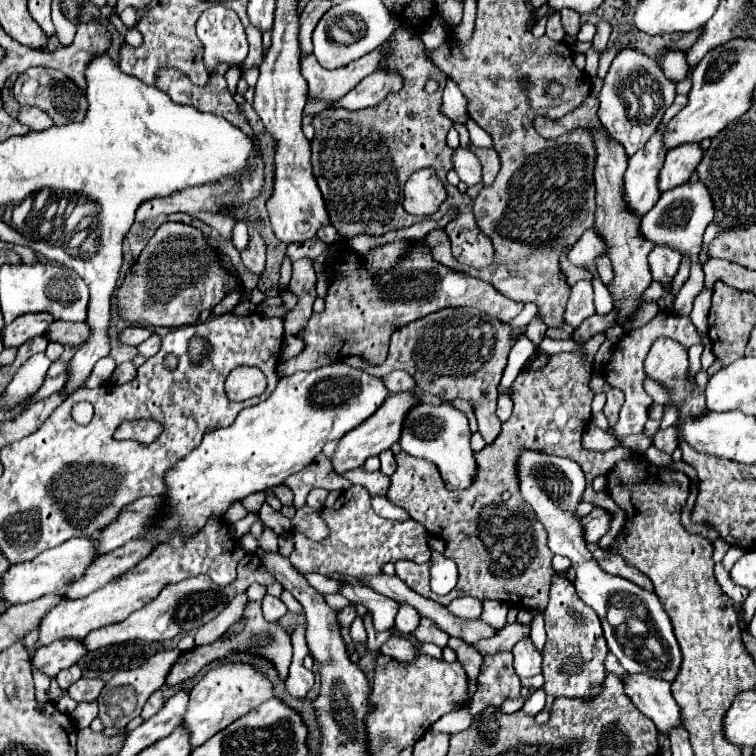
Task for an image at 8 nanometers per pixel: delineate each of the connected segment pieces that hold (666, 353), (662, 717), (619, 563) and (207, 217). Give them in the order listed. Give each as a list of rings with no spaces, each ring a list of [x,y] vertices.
[[[659,338],[645,360],[649,378],[665,384],[673,392],[671,404],[679,406],[679,416],[699,416],[705,412],[705,394],[687,380],[687,366],[687,350],[669,338]]]
[[[627,674],[623,682],[625,694],[633,700],[637,708],[641,708],[645,716],[655,722],[661,734],[669,736],[673,728],[683,726],[681,706],[675,702],[669,682],[661,678],[651,678],[647,674]]]
[[[607,556],[607,558],[599,560],[599,566],[601,566],[605,572],[609,572],[609,574],[621,576],[621,578],[625,578],[625,580],[641,586],[641,588],[645,588],[647,592],[653,592],[653,582],[651,582],[643,572],[639,572],[637,568],[625,564],[625,560],[623,560],[621,556]]]
[[[199,212],[197,218],[211,224],[225,240],[231,240],[233,228],[237,224],[237,220],[233,216],[223,216],[223,214],[213,214],[213,212]]]

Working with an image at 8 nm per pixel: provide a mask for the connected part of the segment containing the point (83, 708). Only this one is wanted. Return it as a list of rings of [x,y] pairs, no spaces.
[[[79,702],[71,718],[75,720],[77,728],[87,728],[93,718],[97,718],[97,702]]]

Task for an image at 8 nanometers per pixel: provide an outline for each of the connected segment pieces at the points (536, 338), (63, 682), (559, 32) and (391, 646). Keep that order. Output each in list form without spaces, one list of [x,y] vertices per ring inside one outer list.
[[[531,320],[529,326],[527,326],[527,330],[525,330],[525,336],[527,336],[535,346],[539,346],[541,340],[545,338],[545,324],[543,324],[541,320]]]
[[[73,664],[71,668],[65,668],[65,670],[61,670],[59,674],[57,674],[57,682],[59,682],[59,686],[63,688],[63,690],[67,690],[73,682],[77,682],[81,678],[81,668],[77,666],[77,664]]]
[[[553,12],[551,16],[549,16],[549,22],[547,22],[547,32],[545,32],[551,40],[559,40],[559,42],[563,42],[563,36],[565,36],[565,32],[563,32],[563,26],[561,26],[561,18],[559,18],[559,12]]]
[[[391,636],[383,646],[381,646],[381,652],[389,658],[395,658],[395,660],[401,660],[401,662],[411,662],[417,652],[413,652],[411,644],[403,638],[403,636]]]

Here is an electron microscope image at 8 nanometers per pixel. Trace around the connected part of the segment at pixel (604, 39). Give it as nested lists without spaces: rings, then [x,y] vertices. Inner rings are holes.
[[[599,22],[599,24],[597,24],[597,34],[595,34],[595,38],[593,38],[593,50],[599,52],[599,54],[603,54],[603,50],[607,48],[609,36],[611,36],[611,26],[609,26],[607,22],[603,22],[603,24]]]

